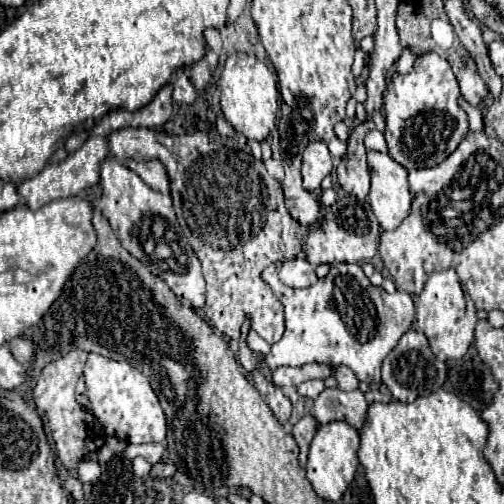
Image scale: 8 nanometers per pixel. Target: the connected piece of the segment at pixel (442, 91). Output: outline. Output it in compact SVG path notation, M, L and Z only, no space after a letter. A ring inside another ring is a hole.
M433 51L419 55L407 75L395 71L383 95L389 157L399 161L399 165L403 165L407 171L429 169L443 163L469 131L467 113L459 105L459 97L461 91L451 65Z

